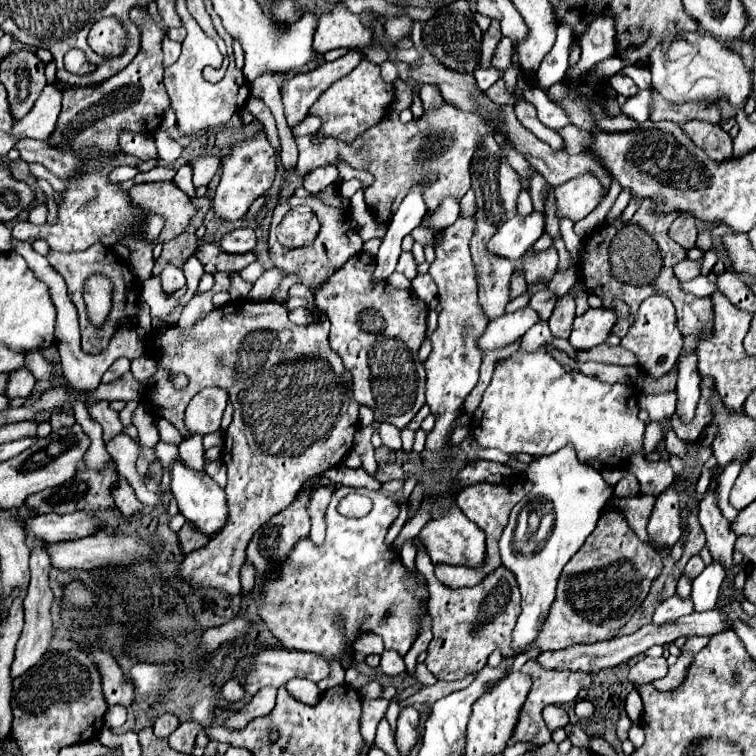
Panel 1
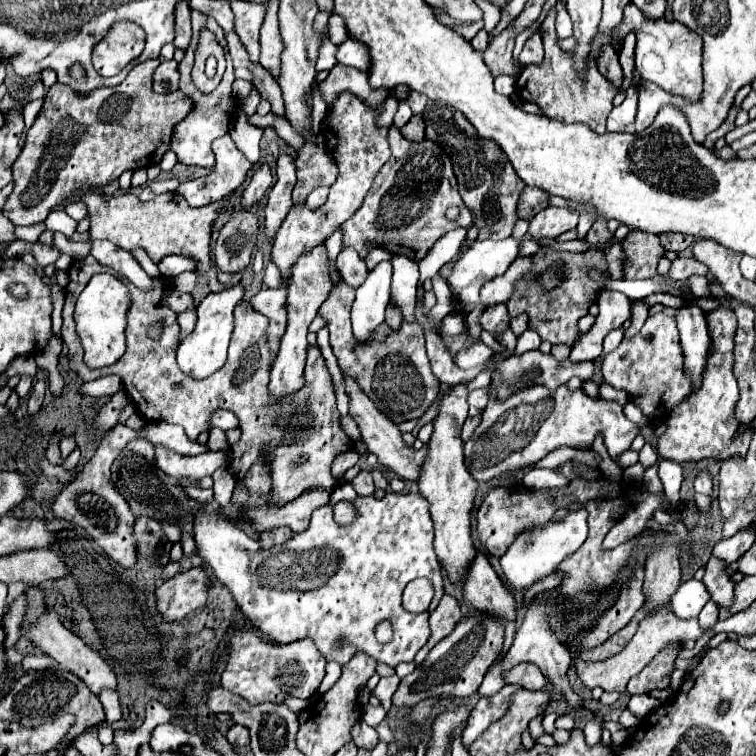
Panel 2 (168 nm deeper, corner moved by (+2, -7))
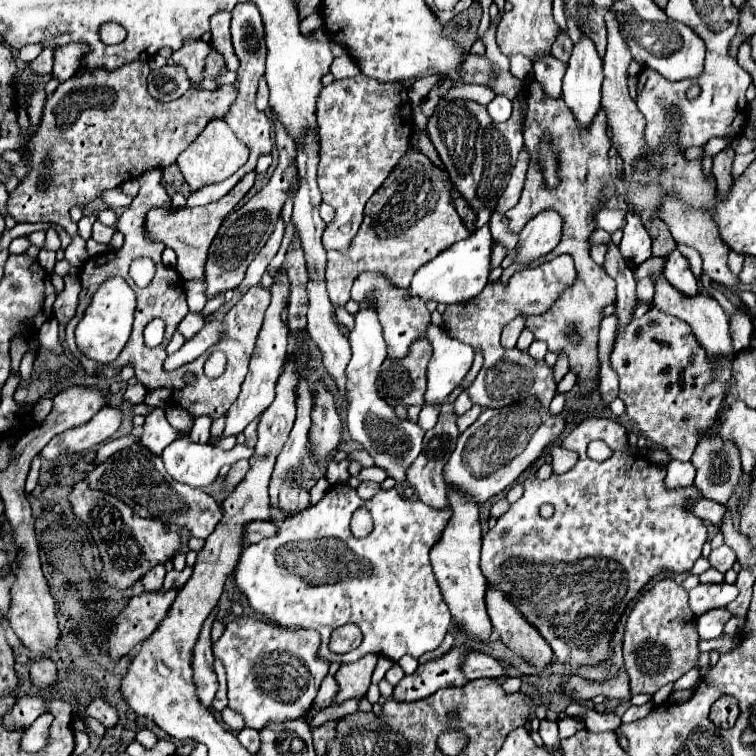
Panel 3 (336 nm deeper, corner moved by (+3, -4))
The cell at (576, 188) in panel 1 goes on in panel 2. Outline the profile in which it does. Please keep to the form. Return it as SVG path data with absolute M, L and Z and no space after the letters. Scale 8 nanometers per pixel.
M549 205L549 207L539 211L531 219L529 233L535 239L541 239L541 237L555 239L557 235L575 229L577 221L579 221L579 213L577 211L571 211L567 207L553 207L553 205Z

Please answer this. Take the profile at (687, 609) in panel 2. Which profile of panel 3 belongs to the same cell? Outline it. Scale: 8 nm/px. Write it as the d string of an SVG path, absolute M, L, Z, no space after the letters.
M698 584L690 590L690 608L694 614L704 614L712 608L724 608L738 596L736 584Z

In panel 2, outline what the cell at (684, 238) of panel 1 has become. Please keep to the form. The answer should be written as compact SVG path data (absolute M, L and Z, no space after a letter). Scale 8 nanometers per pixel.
M671 233L671 235L659 235L659 239L661 239L661 245L667 249L667 251L683 251L683 249L687 249L689 245L693 245L693 237L689 237L689 235L675 235L675 233Z

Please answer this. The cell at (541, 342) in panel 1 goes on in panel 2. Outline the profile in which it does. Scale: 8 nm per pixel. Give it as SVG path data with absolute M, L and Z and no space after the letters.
M481 387L481 389L475 389L469 393L469 415L475 417L475 415L481 415L481 411L485 409L487 401L489 401L489 387Z

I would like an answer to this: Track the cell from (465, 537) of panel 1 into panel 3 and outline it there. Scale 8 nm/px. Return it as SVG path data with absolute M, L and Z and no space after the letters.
M488 590L486 592L486 606L488 616L492 620L496 636L518 656L522 656L528 664L536 668L546 668L552 662L552 650L548 648L546 640L538 634L534 626L530 626L516 606L502 596L502 592Z

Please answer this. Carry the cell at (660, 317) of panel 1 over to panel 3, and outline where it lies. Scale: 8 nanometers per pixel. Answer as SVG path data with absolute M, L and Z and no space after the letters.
M654 306L642 318L632 320L628 328L618 334L612 352L612 368L620 378L620 398L626 404L626 414L638 424L640 432L656 446L664 448L674 460L690 460L702 432L706 432L716 420L730 380L730 368L722 366L718 372L712 372L710 360L706 360L706 350L698 344L698 340L694 340L690 326Z

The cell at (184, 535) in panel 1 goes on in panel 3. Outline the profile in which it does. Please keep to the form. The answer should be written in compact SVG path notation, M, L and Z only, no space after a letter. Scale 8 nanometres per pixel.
M186 566L182 572L172 570L172 572L168 572L168 574L166 574L166 578L164 578L164 588L162 588L162 590L168 590L168 588L180 590L180 588L188 582L188 578L190 578L190 576L192 576L192 568L190 568L190 566Z

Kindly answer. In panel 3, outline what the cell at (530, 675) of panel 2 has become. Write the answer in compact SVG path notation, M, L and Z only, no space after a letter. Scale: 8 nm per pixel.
M468 652L464 662L462 662L462 668L464 668L464 676L466 680L476 680L476 678L500 678L504 674L504 668L498 660L494 660L492 656L488 654L482 654L482 652Z

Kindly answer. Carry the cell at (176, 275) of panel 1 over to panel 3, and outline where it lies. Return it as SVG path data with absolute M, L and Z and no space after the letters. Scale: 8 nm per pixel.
M188 312L186 318L178 326L178 332L184 336L184 340L190 340L190 336L194 336L194 332L198 332L198 328L202 328L202 324L206 324L206 320L202 320L200 314Z

